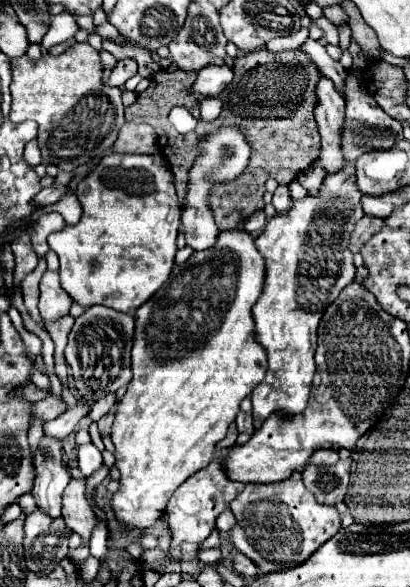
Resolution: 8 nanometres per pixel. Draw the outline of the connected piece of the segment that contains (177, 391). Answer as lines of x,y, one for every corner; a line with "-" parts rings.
227,229
227,231
219,231
219,239
215,241
215,247
209,247
207,251
195,251
183,265
175,265
175,271
173,275
169,275
169,281
163,283
163,287
137,309
135,343
133,343
133,381
127,385
127,393
123,395
123,399
117,403
117,413
113,421
113,433
111,433
111,441
115,443
115,467
121,471
121,479
119,479
121,487
113,495
111,507
117,519
125,527
145,529
155,525
155,521
163,515
165,505
173,495
173,491
193,473
197,473
199,469
211,463
211,459
215,457
215,445
225,437
229,423
239,413
239,403
265,379
267,351
263,351
263,345
255,341
255,321
251,315
253,305
263,293
263,283
265,283
265,259
263,255
259,255
259,249
255,247
255,237
243,229

